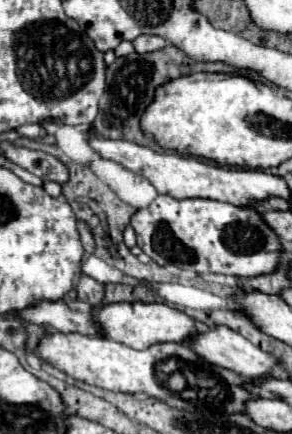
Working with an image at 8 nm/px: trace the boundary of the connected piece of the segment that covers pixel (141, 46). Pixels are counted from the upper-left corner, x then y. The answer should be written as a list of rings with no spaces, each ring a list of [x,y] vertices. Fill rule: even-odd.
[[[139,36],[133,40],[133,46],[139,54],[143,52],[153,52],[153,50],[161,50],[165,46],[165,40],[159,36]]]

